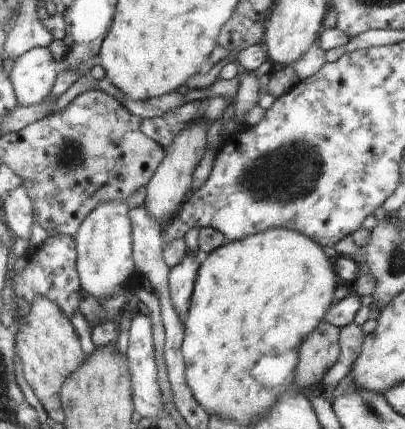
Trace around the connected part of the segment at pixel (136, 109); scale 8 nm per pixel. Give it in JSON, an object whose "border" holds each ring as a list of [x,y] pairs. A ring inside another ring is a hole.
{"border":[[[177,92],[165,94],[158,98],[147,98],[147,100],[133,100],[127,94],[121,94],[119,102],[130,114],[141,119],[163,116],[165,112],[186,104],[185,96],[177,94]]]}

